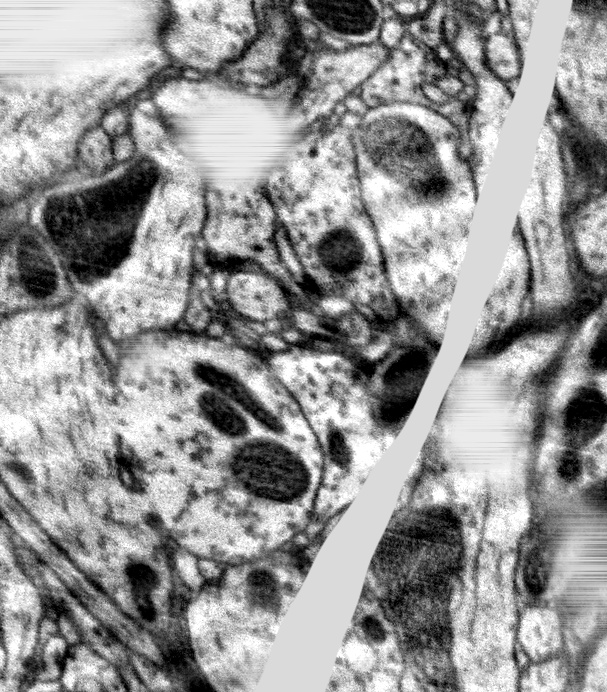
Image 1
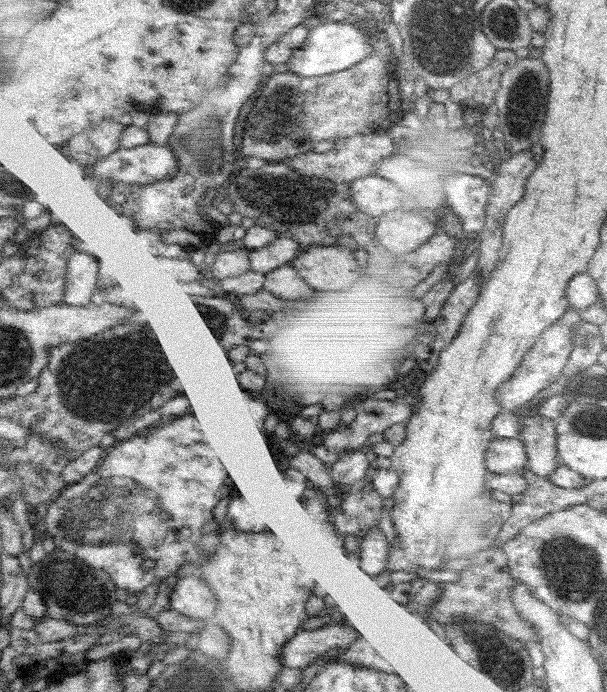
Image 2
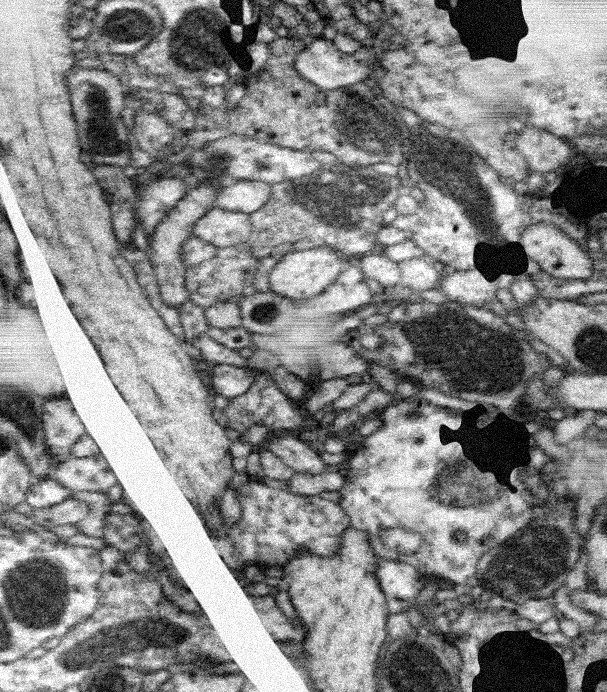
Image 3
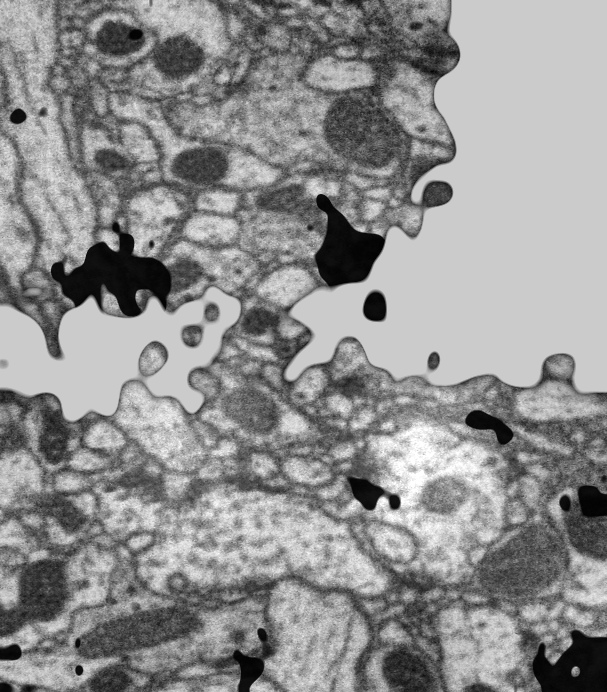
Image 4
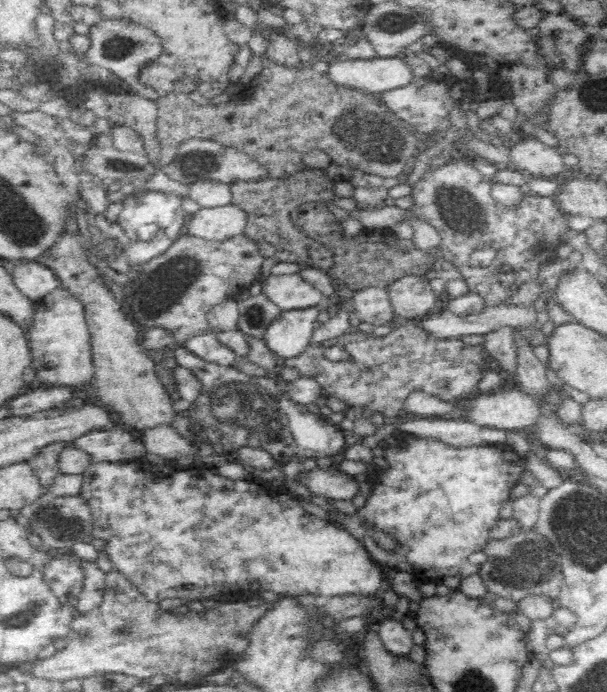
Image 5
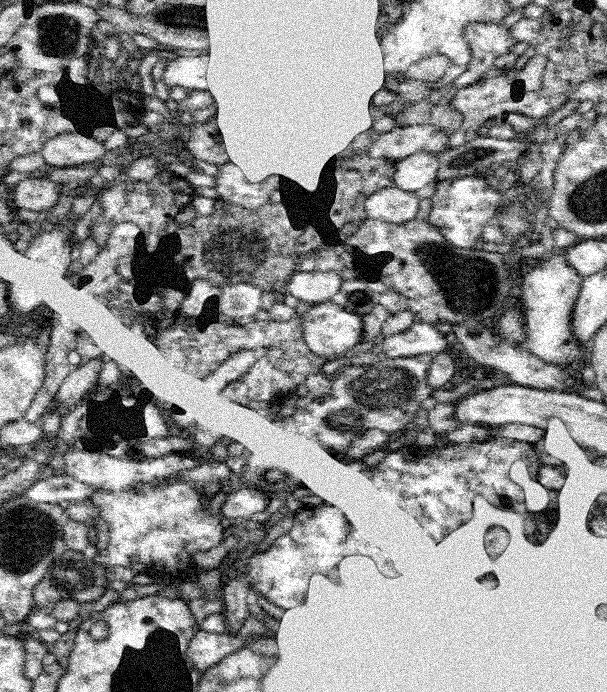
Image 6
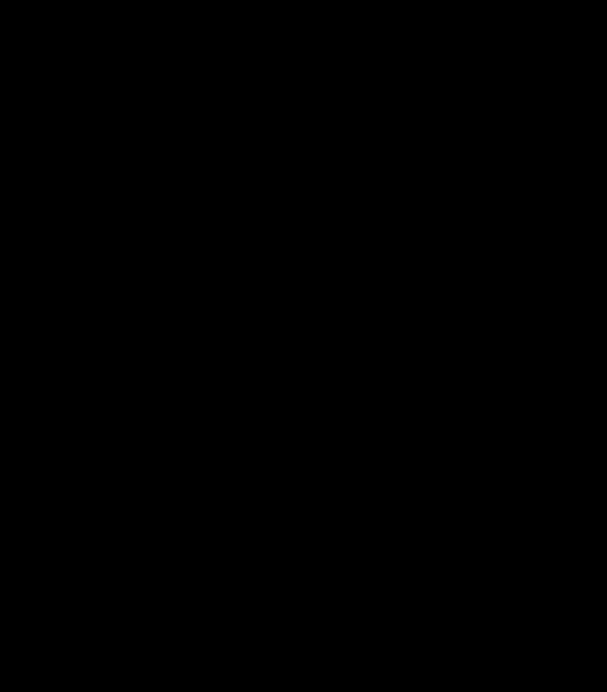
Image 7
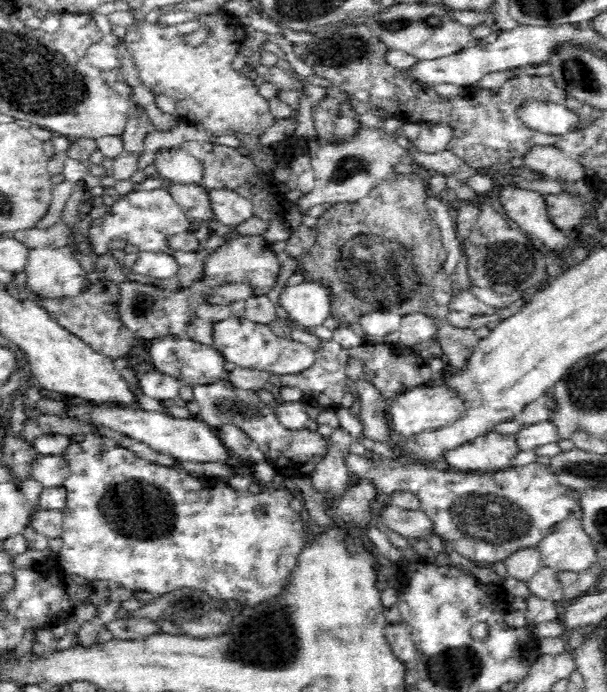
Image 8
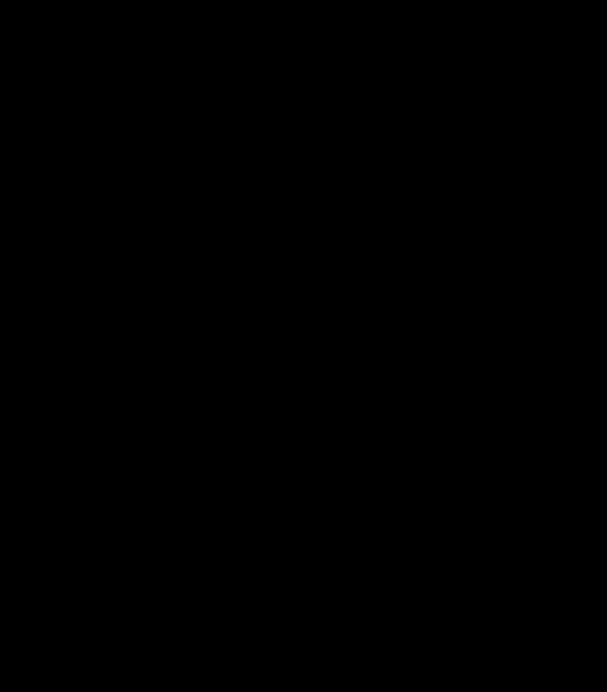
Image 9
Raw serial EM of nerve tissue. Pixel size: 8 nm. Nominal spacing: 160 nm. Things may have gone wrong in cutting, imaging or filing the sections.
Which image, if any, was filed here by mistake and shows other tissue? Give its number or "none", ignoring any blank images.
1

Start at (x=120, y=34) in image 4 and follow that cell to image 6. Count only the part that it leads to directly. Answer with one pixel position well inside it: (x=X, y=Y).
(x=486, y=43)

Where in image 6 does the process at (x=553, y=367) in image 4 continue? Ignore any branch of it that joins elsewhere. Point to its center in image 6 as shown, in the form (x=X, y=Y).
(x=3, y=388)

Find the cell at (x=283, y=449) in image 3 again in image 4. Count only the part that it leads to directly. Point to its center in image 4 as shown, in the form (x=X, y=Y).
(x=308, y=471)

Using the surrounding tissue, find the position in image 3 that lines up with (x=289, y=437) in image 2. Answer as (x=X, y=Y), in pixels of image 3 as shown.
(x=337, y=447)

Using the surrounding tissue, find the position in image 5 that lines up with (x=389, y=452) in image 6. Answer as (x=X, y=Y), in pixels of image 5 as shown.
(x=227, y=466)

